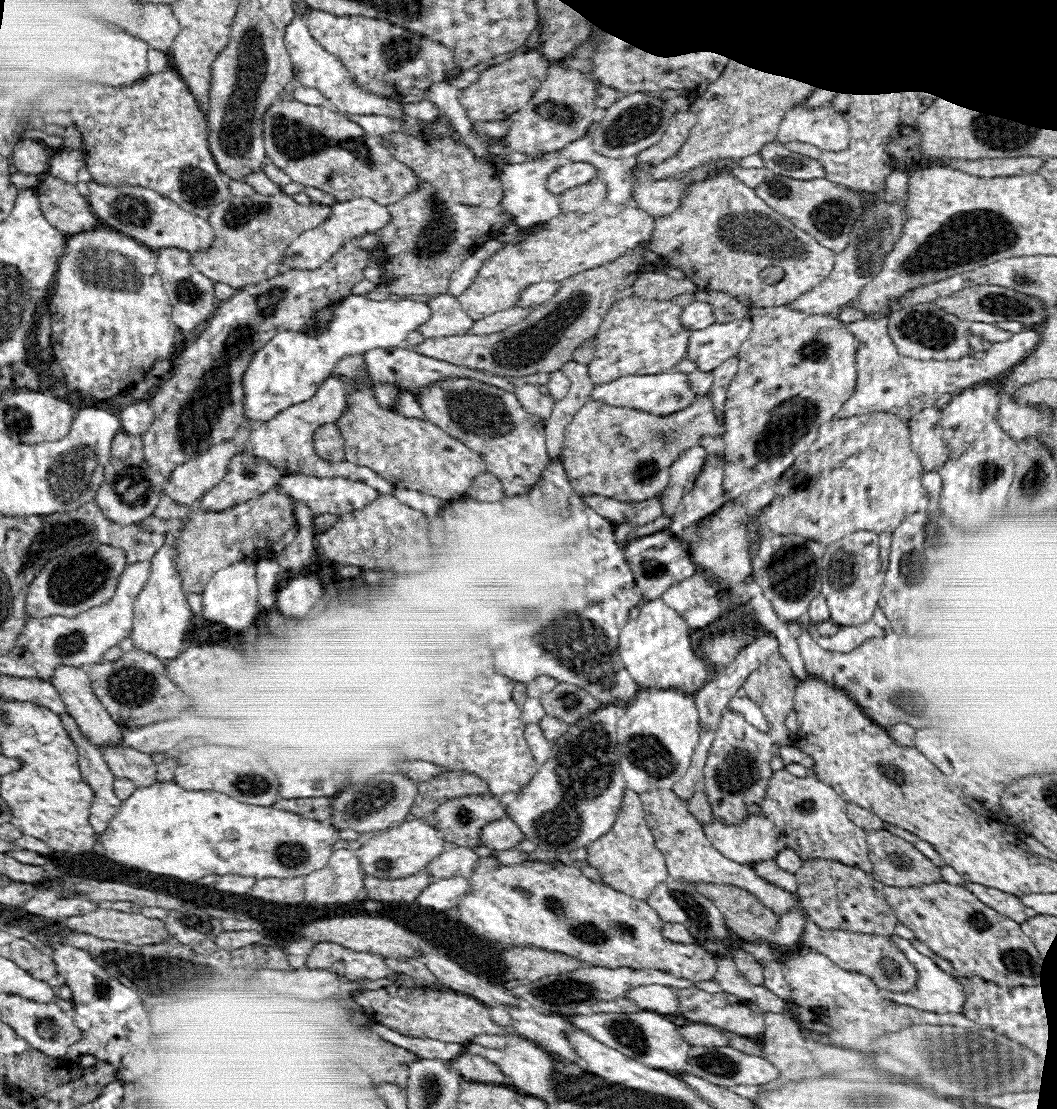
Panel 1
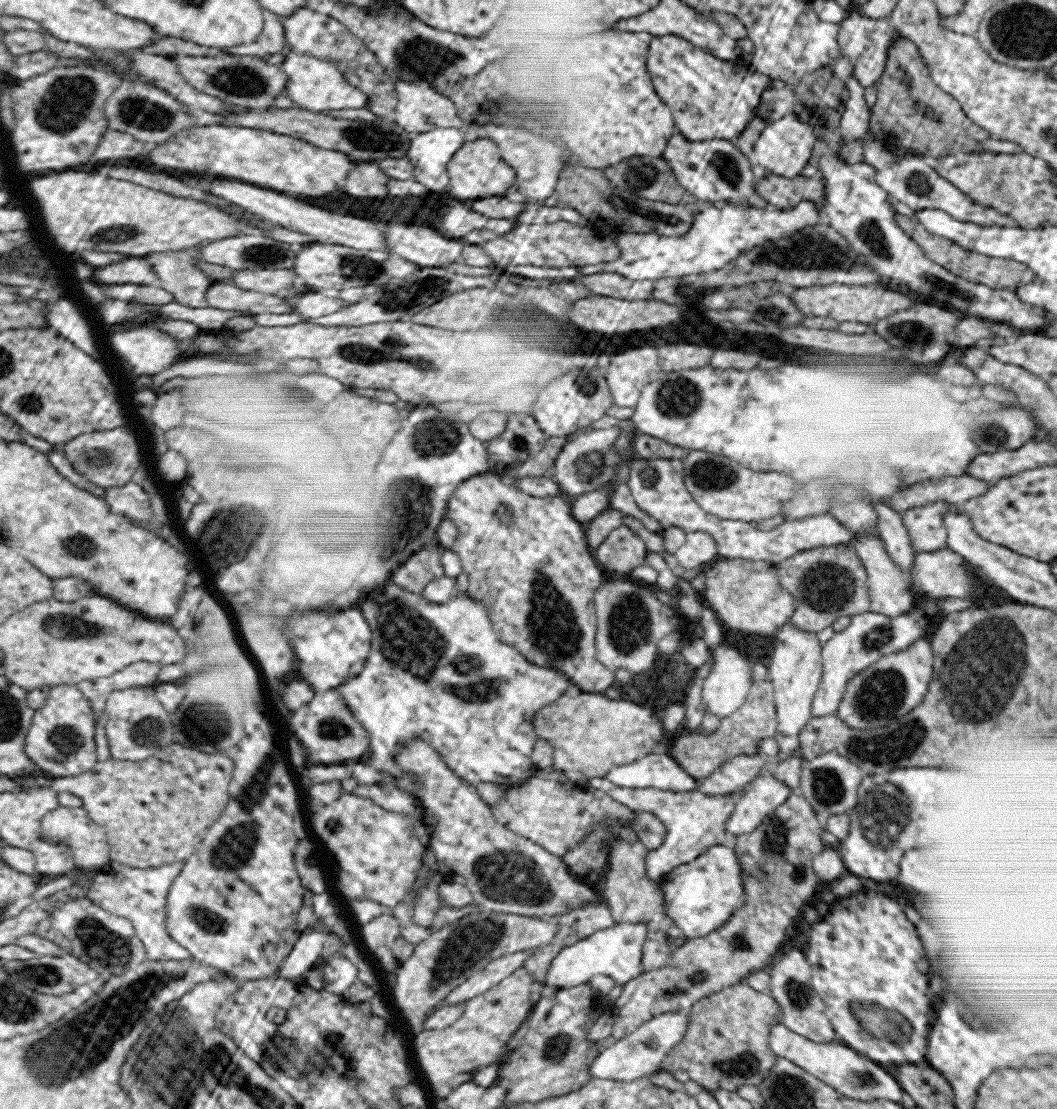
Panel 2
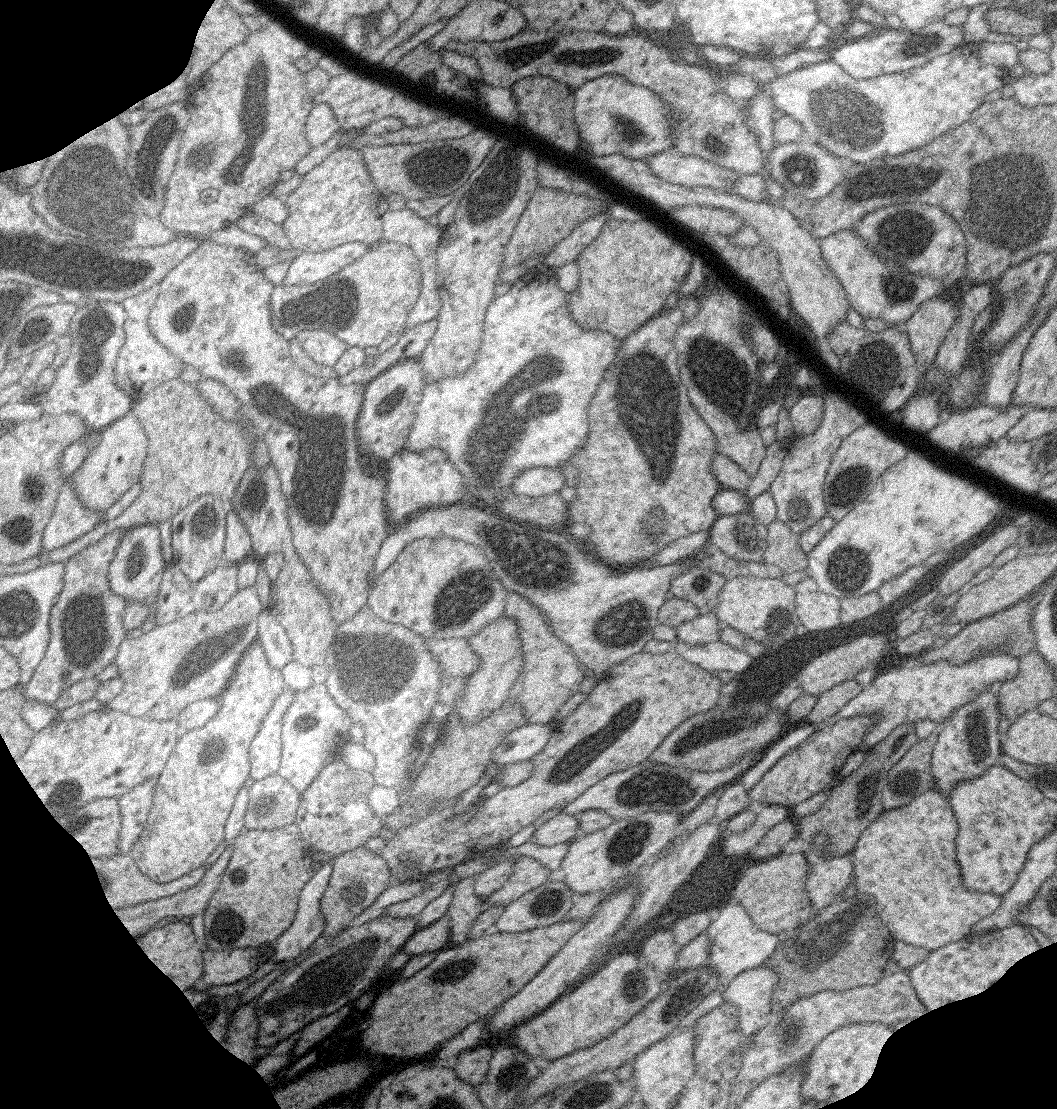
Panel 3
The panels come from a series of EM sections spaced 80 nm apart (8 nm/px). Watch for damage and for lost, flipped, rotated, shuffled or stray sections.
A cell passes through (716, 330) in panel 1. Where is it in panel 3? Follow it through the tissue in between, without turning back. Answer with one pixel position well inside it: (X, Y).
(230, 236)

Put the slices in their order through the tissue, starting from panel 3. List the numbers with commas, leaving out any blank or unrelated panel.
3, 2, 1

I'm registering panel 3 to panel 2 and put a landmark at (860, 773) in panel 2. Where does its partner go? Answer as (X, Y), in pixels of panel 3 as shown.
(845, 166)

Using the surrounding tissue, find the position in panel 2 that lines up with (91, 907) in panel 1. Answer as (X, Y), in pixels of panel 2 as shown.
(891, 322)

